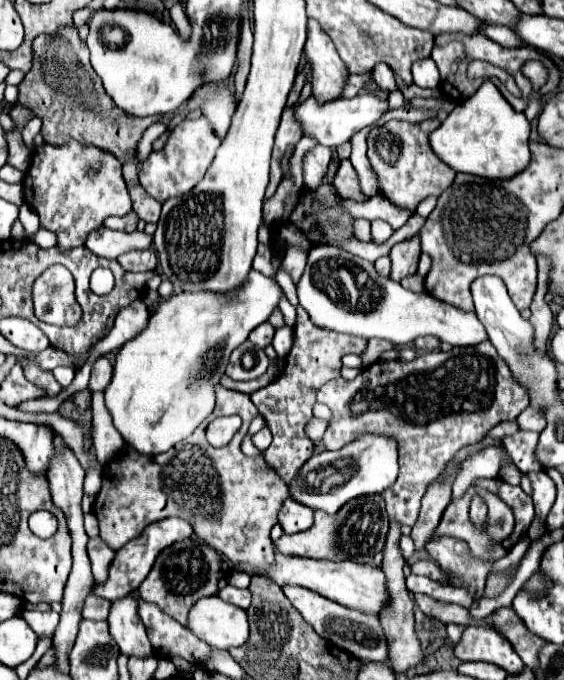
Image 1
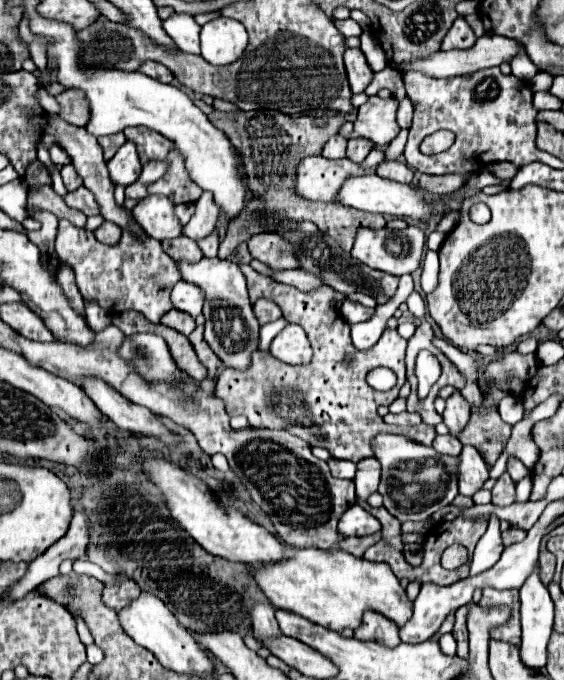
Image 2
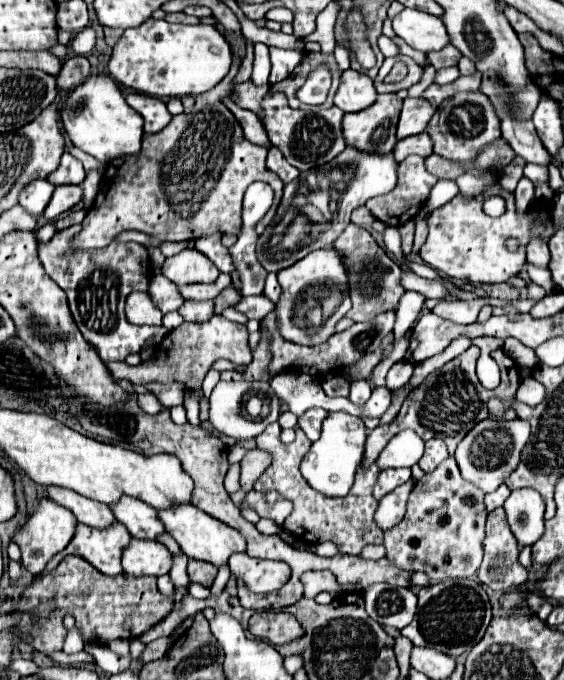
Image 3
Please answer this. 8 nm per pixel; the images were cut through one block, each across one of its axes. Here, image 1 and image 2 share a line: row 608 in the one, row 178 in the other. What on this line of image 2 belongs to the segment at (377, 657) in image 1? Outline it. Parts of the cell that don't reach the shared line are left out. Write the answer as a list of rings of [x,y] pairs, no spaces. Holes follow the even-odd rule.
[[[308,156],[298,166],[296,192],[308,200],[336,202],[336,196],[348,178],[374,172],[374,168],[362,168],[356,162],[348,162],[348,158],[328,160],[322,156]]]

